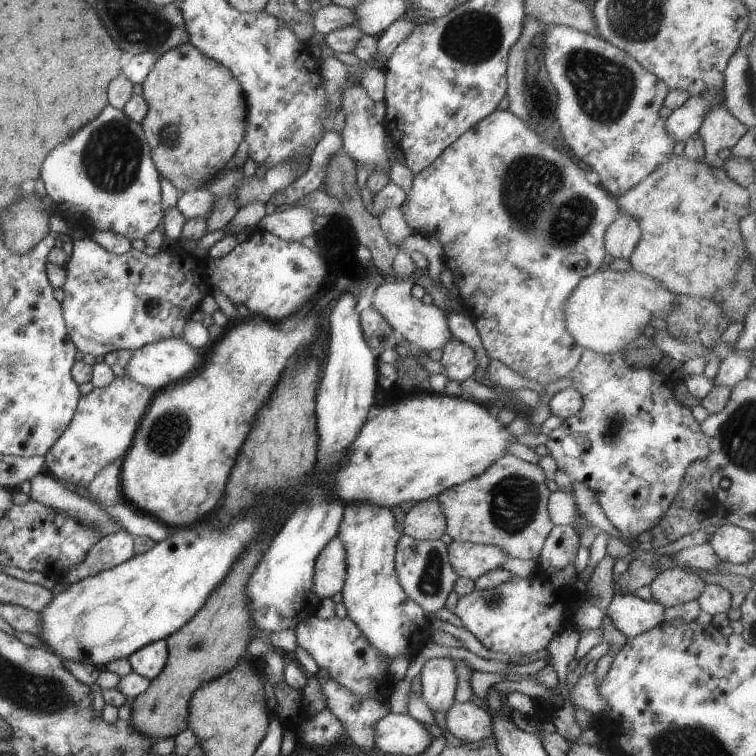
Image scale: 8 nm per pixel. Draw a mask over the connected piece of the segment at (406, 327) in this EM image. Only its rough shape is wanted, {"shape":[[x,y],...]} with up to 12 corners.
{"shape":[[407,280],[374,287],[369,305],[425,353],[452,338],[447,309],[426,305]]}

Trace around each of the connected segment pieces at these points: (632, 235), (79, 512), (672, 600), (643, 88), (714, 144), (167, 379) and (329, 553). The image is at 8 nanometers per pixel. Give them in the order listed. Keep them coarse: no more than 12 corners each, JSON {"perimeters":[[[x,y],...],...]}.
{"perimeters":[[[621,214],[603,234],[605,254],[627,260],[639,242],[639,222]],[[37,472],[29,498],[101,536],[119,530],[97,503]],[[674,567],[649,583],[651,601],[675,606],[696,599],[705,582]],[[549,25],[562,147],[611,196],[672,157],[669,88]],[[723,102],[713,104],[696,132],[703,162],[722,168],[730,149],[747,127]],[[181,338],[133,351],[123,374],[155,391],[189,376],[204,350]],[[335,535],[317,554],[311,590],[341,592],[345,549]]]}

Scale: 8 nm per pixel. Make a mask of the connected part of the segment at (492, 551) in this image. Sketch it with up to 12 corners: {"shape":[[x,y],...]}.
{"shape":[[451,541],[447,558],[471,580],[511,558],[499,546]]}

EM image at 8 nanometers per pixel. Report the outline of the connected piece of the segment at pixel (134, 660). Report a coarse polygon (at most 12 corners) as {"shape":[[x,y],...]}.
{"shape":[[166,639],[150,642],[126,659],[143,678],[155,678],[167,658]]}

